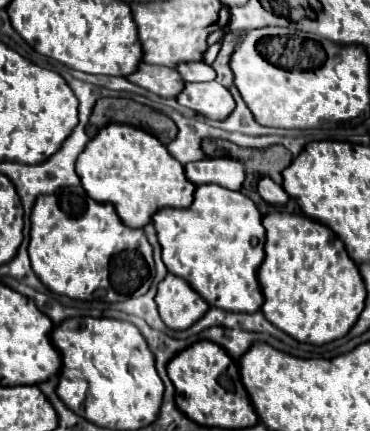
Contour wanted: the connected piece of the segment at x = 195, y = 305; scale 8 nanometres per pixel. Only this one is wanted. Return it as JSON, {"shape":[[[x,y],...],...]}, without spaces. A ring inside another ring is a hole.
{"shape":[[[172,273],[158,285],[156,303],[166,327],[176,331],[192,327],[208,311],[206,301],[182,277]]]}

